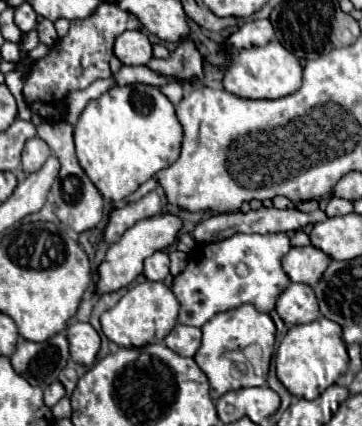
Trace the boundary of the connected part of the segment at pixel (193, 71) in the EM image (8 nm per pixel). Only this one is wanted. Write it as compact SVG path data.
M191 39L179 41L179 45L171 51L171 55L167 59L153 57L147 65L151 65L151 69L159 69L159 73L167 73L171 77L187 77L189 81L195 81L195 83L203 81L201 53L197 51L197 47Z

